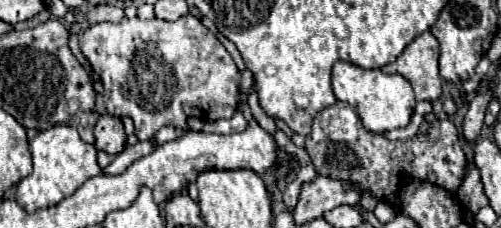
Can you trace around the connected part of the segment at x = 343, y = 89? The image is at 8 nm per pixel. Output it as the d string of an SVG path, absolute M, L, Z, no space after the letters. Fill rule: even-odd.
M348 62L334 64L332 88L338 100L350 104L358 112L362 126L372 134L384 134L408 126L416 104L414 92L410 90L410 82L406 82L406 78L402 78L400 74L384 74L382 70L362 70Z

